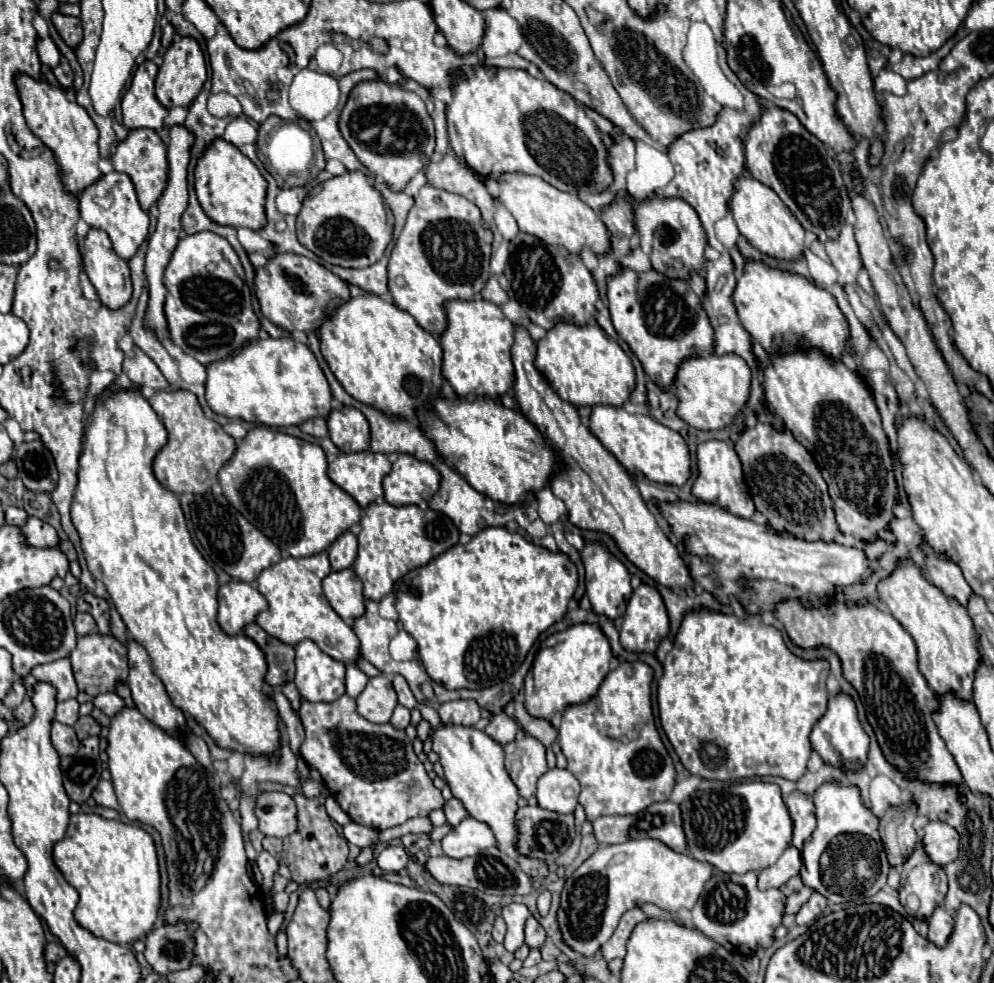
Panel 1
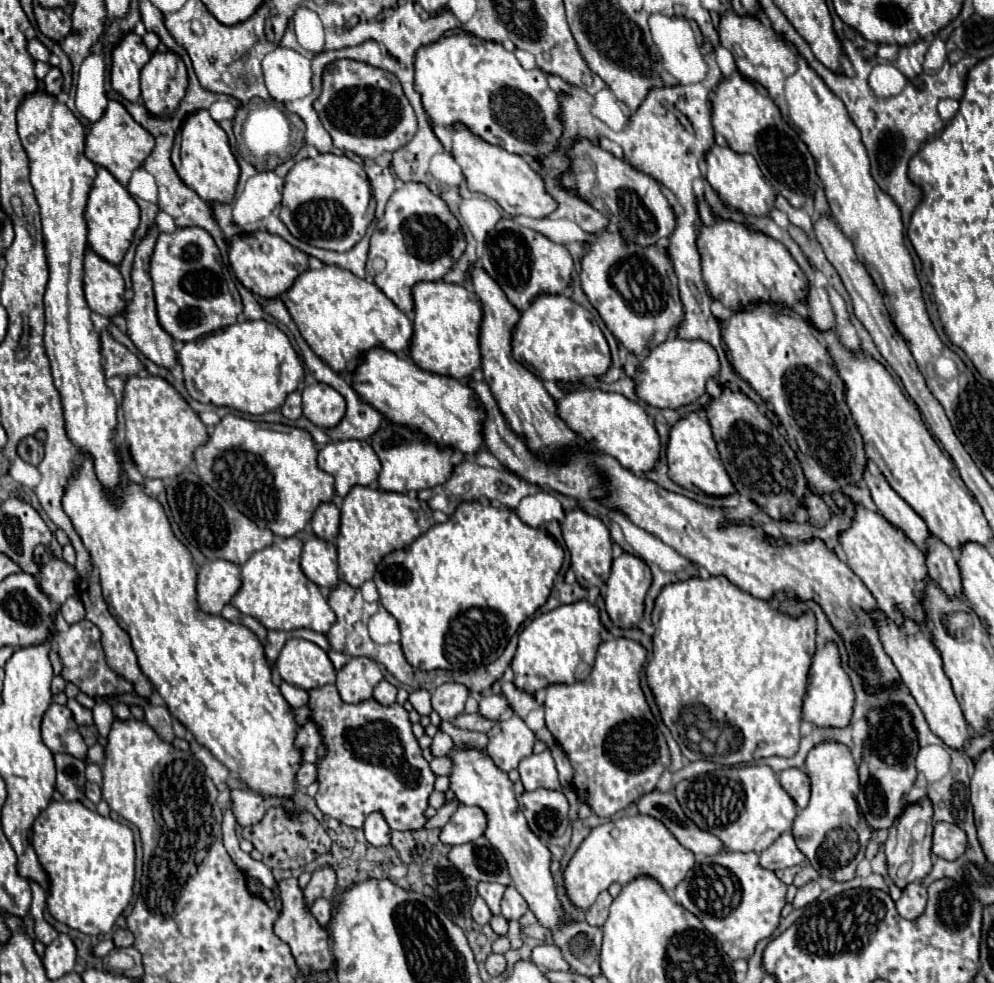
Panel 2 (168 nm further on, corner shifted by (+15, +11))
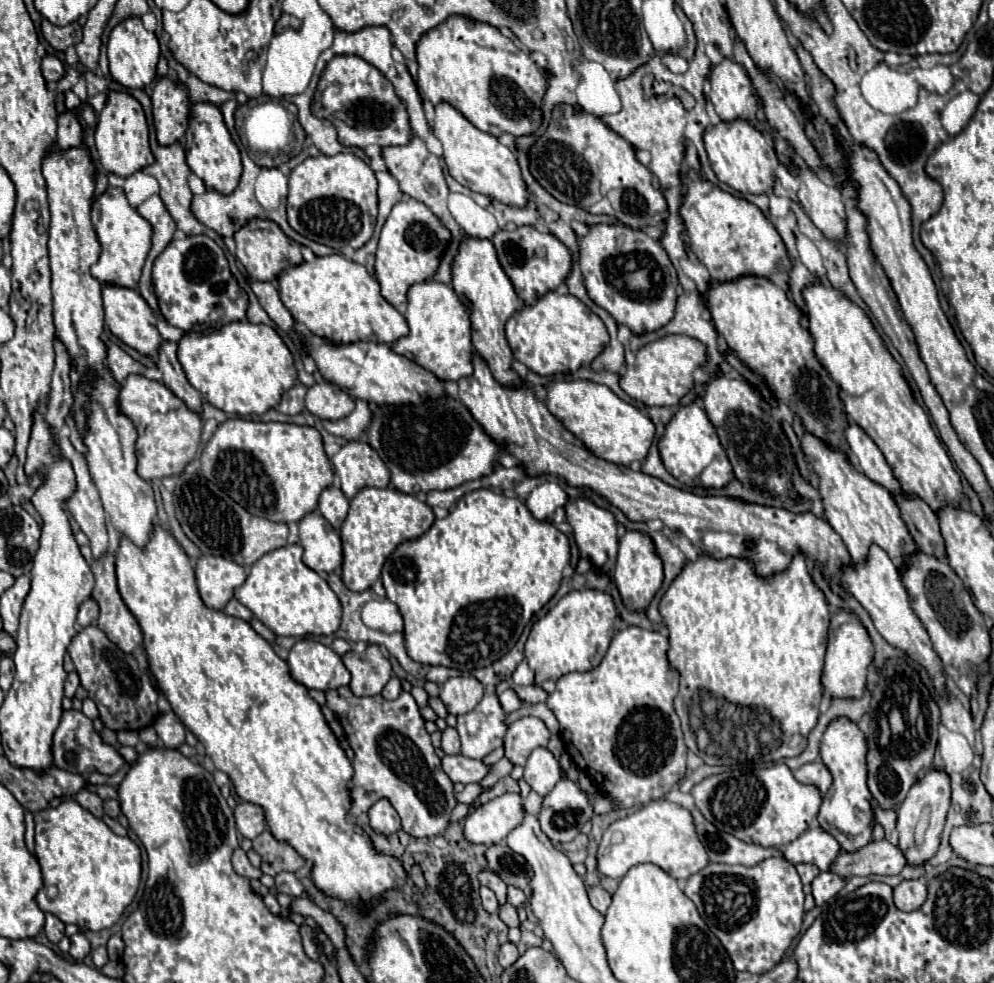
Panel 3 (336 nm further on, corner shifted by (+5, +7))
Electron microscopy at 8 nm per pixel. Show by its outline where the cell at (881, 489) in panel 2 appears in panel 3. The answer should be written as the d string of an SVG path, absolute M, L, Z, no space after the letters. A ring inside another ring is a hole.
M850 422L850 428L846 430L846 440L854 454L854 462L858 464L858 468L862 470L864 476L868 476L872 482L884 486L892 496L902 492L898 480L894 480L892 468L886 464L886 458L882 456L878 446L854 422Z

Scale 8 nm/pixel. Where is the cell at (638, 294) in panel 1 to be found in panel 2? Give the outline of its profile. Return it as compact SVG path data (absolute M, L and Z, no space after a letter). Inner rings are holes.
M606 230L590 242L580 264L580 282L586 298L628 352L640 358L646 356L652 346L664 342L682 322L684 308L676 288L676 274L668 256L658 246L644 248L624 240L620 232Z

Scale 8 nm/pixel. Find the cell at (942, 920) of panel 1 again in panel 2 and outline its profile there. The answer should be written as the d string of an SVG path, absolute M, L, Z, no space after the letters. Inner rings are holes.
M912 882L902 890L900 900L896 900L896 910L906 920L916 920L924 914L926 908L926 888L920 882Z

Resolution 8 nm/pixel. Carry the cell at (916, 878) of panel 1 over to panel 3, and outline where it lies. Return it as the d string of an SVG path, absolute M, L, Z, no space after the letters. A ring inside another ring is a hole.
M930 770L922 780L918 780L918 784L910 788L906 800L898 806L896 810L898 814L896 830L900 836L898 848L904 852L910 866L924 866L938 852L948 806L950 806L950 778L946 772L938 770ZM916 836L922 836L922 840L918 842Z

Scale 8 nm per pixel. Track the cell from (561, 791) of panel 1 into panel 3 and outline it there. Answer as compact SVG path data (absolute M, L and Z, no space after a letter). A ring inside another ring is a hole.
M536 748L524 766L524 780L540 796L546 796L560 780L560 764L546 748Z

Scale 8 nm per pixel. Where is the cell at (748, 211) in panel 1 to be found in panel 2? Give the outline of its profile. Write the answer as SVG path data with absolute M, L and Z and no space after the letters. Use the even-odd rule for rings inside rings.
M714 144L706 154L706 180L730 208L738 208L752 216L768 216L774 208L776 192L772 184L768 184L768 178L762 174L752 154L738 154L730 146Z

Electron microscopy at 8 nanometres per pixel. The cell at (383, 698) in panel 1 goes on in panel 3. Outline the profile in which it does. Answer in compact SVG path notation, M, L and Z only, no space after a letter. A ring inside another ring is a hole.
M366 646L364 652L348 652L344 658L348 672L352 674L350 690L354 696L376 696L382 692L392 676L390 662L382 658L378 646Z

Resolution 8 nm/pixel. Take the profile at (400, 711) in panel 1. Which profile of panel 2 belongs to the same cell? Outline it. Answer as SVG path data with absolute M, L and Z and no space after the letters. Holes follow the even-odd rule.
M380 680L380 682L376 684L376 688L374 688L374 698L376 698L380 704L390 706L390 704L396 702L396 688L394 688L390 682Z

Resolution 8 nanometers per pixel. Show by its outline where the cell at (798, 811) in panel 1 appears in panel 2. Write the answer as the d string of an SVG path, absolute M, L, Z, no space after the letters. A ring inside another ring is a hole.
M788 768L784 772L778 774L780 784L784 786L784 790L790 792L790 796L794 798L798 808L804 808L810 800L810 780L808 774L800 768Z

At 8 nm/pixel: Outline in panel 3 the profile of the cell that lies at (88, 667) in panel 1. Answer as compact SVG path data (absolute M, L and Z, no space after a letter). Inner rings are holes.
M98 626L82 628L72 638L68 652L80 676L80 684L88 690L88 696L100 710L104 726L110 730L140 730L154 722L158 714L158 692L150 684L150 678L138 668L136 658L124 654L116 644L112 644Z

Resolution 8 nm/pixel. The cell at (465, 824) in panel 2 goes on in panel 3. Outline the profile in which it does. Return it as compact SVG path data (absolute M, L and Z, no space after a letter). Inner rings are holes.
M504 794L466 816L464 838L472 844L500 844L522 822L520 794Z

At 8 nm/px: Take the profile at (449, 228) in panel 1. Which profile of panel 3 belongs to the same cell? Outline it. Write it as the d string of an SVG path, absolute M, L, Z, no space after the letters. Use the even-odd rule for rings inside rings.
M404 198L400 200L382 232L380 232L380 242L378 242L378 252L376 252L376 280L382 286L382 296L398 310L404 312L406 308L406 294L412 284L432 280L438 272L440 258L446 252L450 244L450 230L440 222L438 216L432 214L432 210L414 198Z

